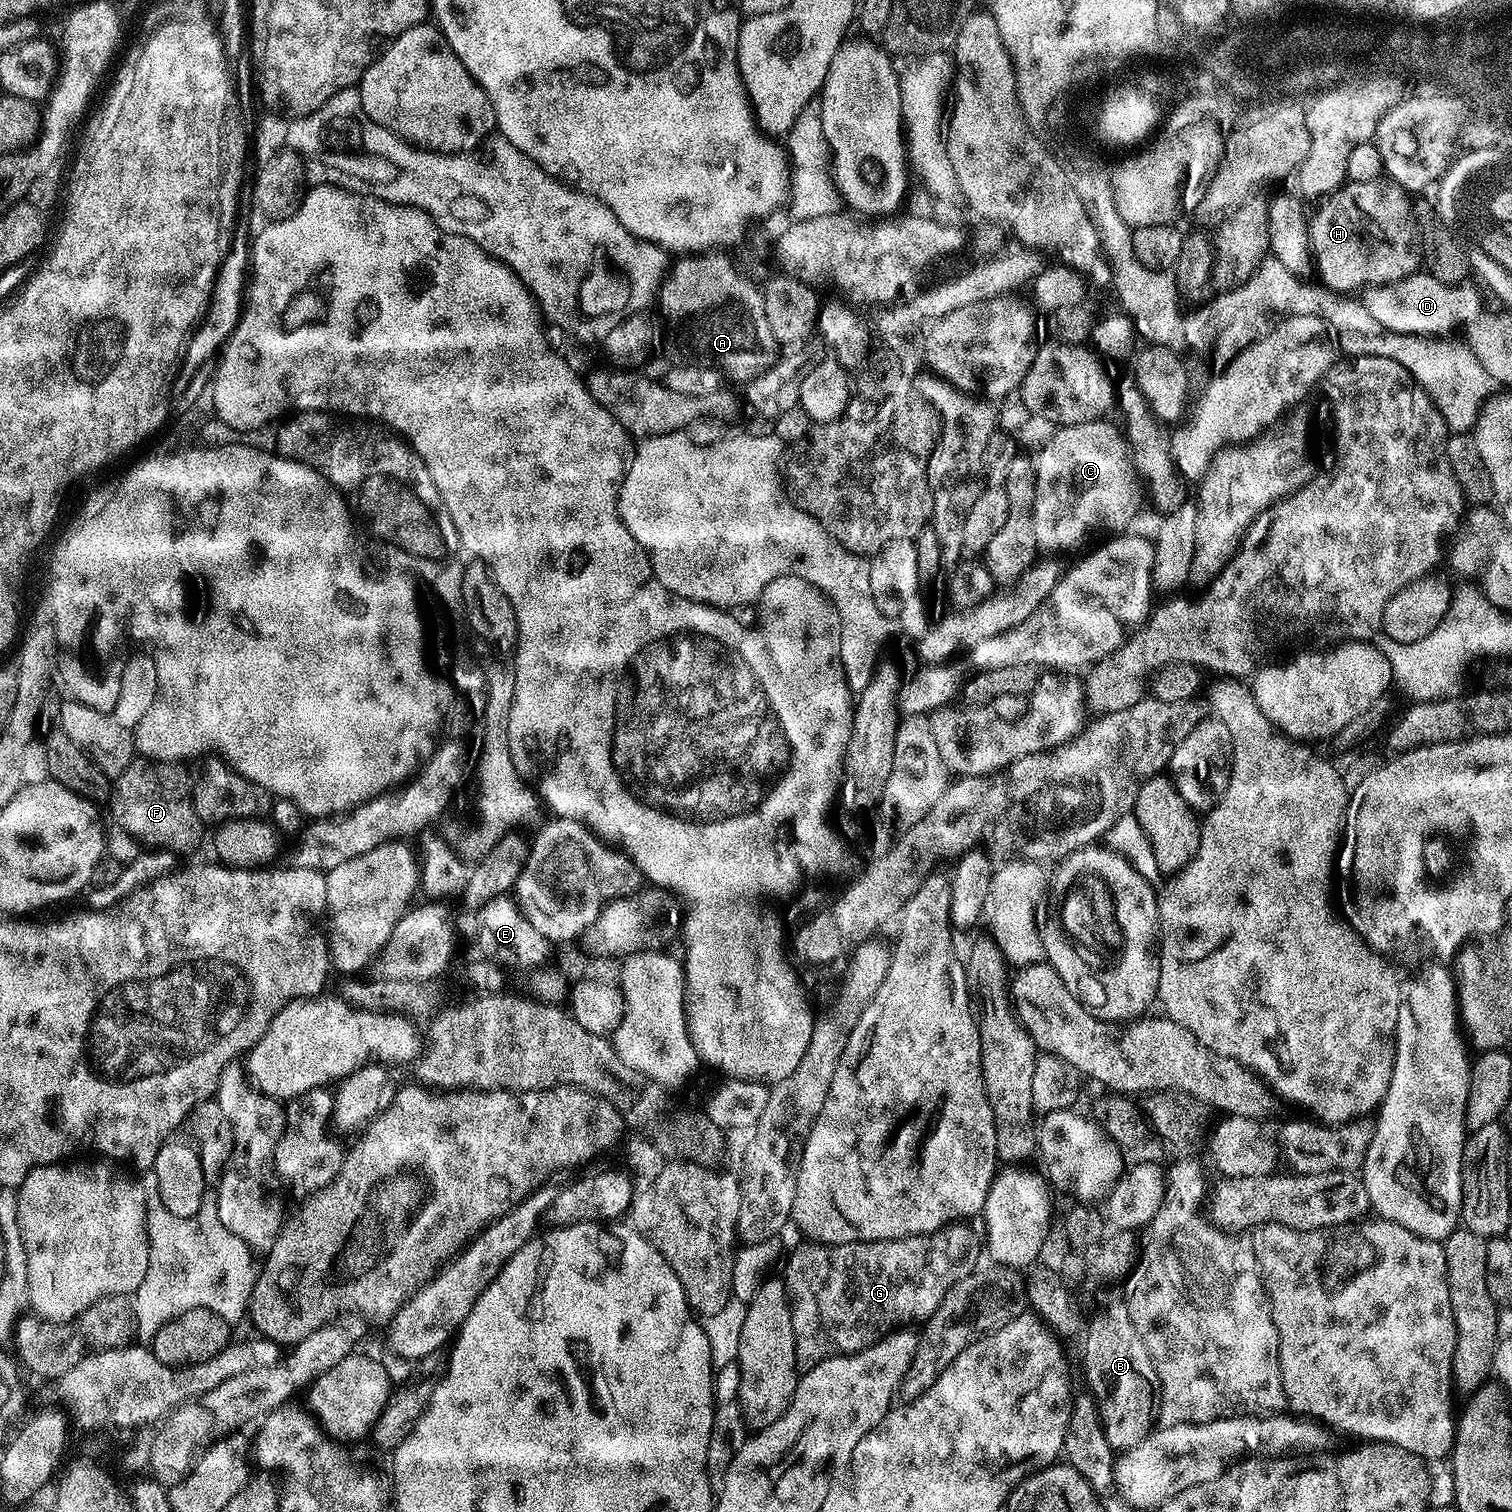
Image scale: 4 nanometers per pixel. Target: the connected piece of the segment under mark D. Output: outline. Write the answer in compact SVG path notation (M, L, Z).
M1419 271L1412 274L1412 284L1404 288L1404 296L1400 296L1400 300L1388 300L1388 304L1376 304L1376 313L1371 318L1391 333L1448 338L1459 324L1461 327L1481 315L1480 296L1471 288L1471 283L1460 282L1453 286L1444 283L1439 275L1431 275Z

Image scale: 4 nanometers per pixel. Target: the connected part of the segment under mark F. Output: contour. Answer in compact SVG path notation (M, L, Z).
M136 758L125 766L120 775L115 777L111 785L111 795L106 801L106 807L112 811L112 820L117 829L130 833L141 845L152 850L165 852L192 852L200 844L200 839L206 831L205 825L198 818L192 805L192 786L190 772L184 769L185 765L171 760L150 760Z

